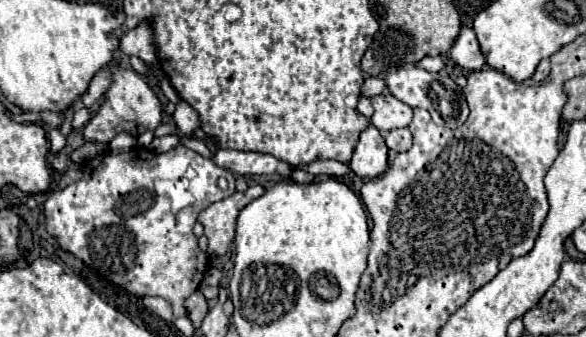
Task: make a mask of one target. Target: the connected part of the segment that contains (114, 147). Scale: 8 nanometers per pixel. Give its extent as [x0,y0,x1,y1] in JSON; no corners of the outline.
[109,133,137,153]

